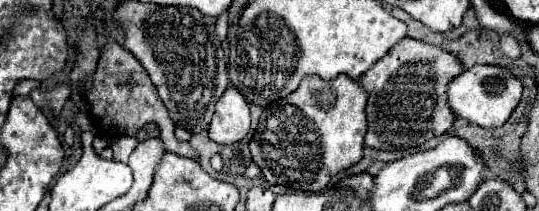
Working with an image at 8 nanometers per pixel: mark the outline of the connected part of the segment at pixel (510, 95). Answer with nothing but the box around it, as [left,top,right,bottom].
[448,65,522,127]

